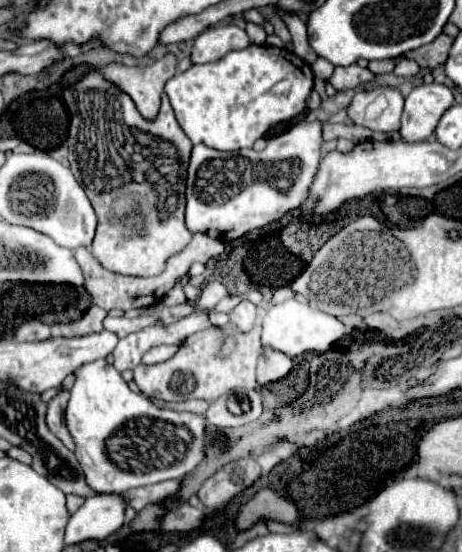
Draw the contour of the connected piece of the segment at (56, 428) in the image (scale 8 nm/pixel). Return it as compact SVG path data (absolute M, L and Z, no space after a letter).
M58 389L58 395L52 397L48 401L48 409L46 409L46 425L48 429L72 451L74 449L74 443L72 443L72 437L64 425L64 405L68 403L68 391L66 389Z

